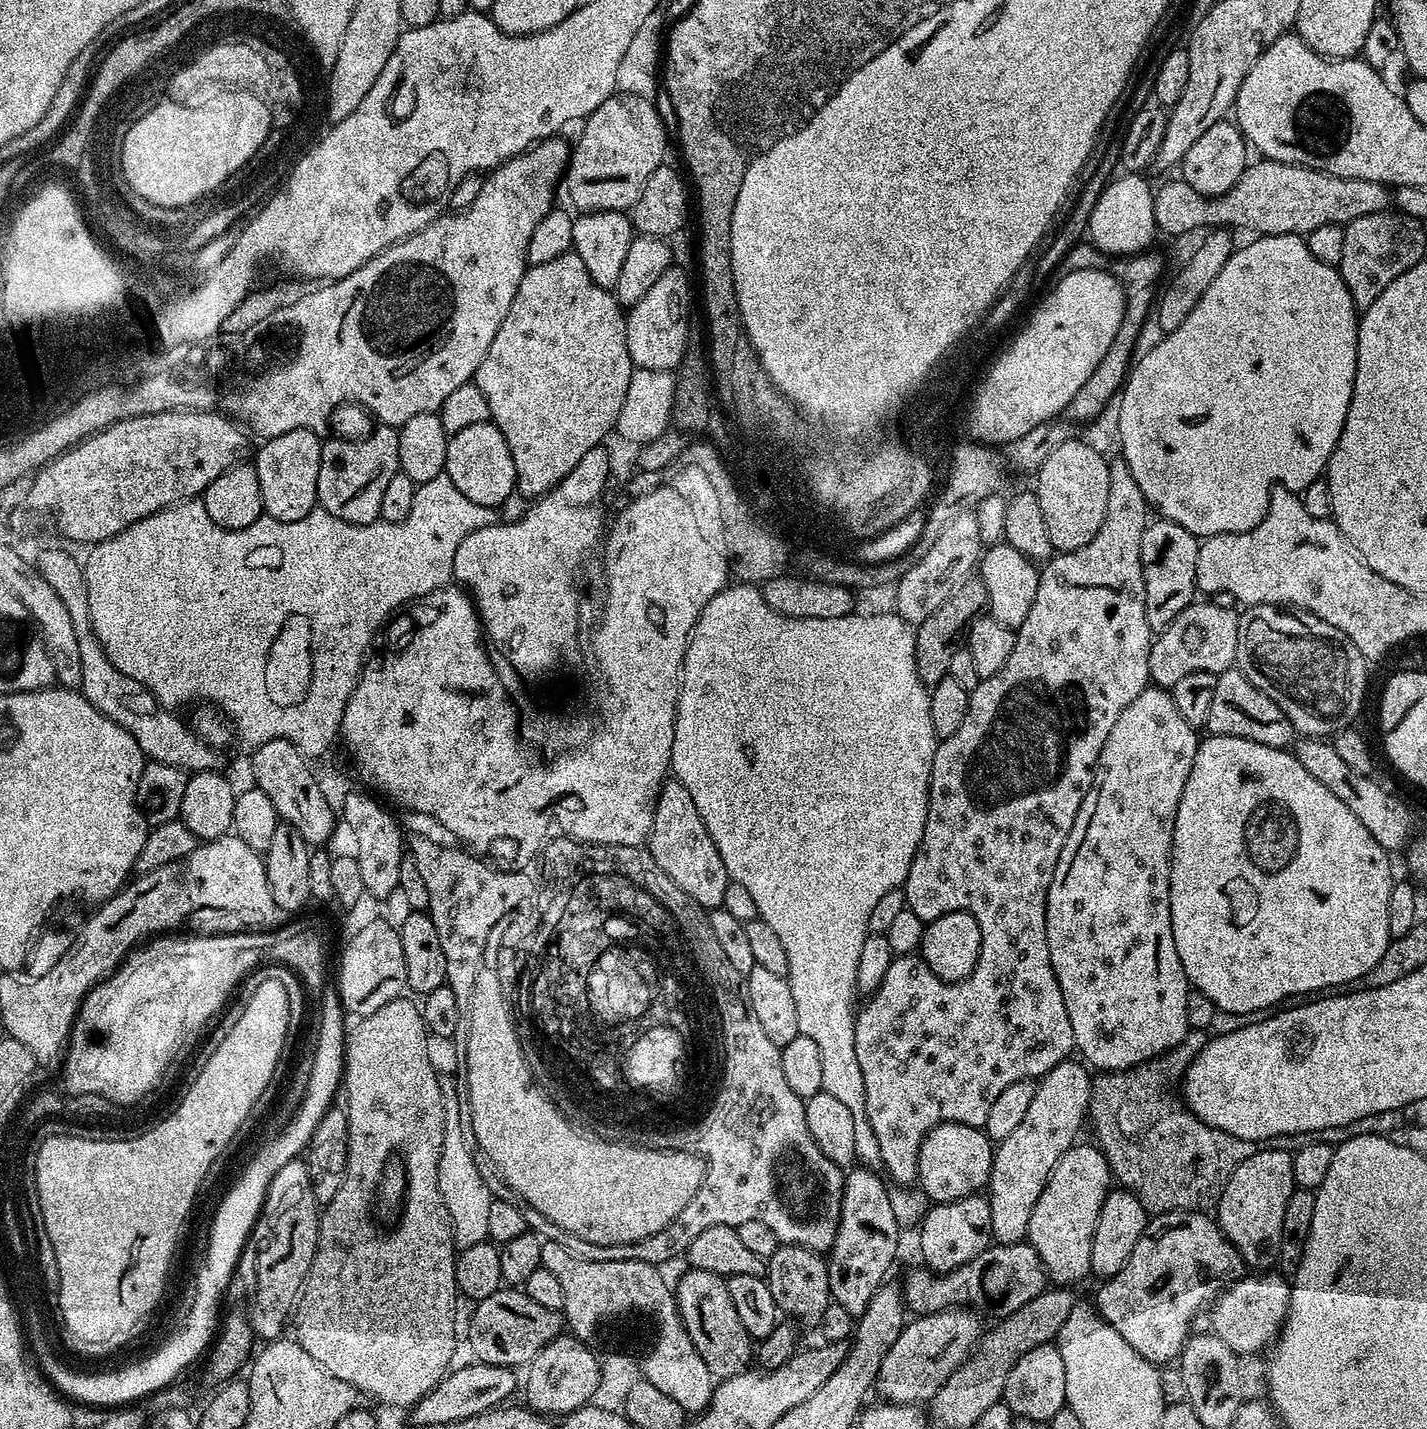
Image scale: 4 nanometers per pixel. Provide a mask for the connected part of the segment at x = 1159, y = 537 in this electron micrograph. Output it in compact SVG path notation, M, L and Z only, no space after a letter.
M1156 518L1149 523L1142 534L1140 547L1140 561L1144 567L1144 589L1146 590L1146 622L1153 633L1158 634L1182 610L1186 610L1193 603L1197 595L1196 563L1201 541L1190 530L1178 526L1174 522L1163 518Z

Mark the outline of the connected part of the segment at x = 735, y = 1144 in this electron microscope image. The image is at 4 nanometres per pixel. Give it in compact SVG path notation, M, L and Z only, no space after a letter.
M698 907L696 918L692 918L692 926L694 924L702 924L702 934L696 934L702 938L700 946L702 950L698 952L700 964L703 964L704 972L707 973L708 980L715 985L716 996L722 1002L724 1014L724 1024L726 1024L726 1046L728 1046L727 1061L727 1083L726 1088L722 1090L722 1098L719 1111L716 1116L708 1124L706 1134L702 1134L702 1138L694 1146L695 1151L706 1161L704 1170L704 1181L702 1186L698 1186L698 1194L694 1198L690 1198L690 1202L686 1206L686 1210L682 1210L682 1214L678 1214L678 1218L674 1218L674 1222L670 1222L670 1226L666 1226L662 1230L658 1230L658 1234L650 1234L650 1238L642 1238L638 1242L626 1242L625 1244L615 1244L614 1246L598 1246L594 1242L586 1242L586 1238L578 1238L578 1234L570 1234L570 1230L562 1230L562 1226L554 1226L554 1222L550 1222L550 1218L546 1218L546 1214L541 1214L538 1210L534 1210L534 1206L526 1203L520 1204L522 1210L522 1218L526 1218L526 1226L528 1231L536 1233L541 1241L549 1240L550 1242L558 1242L558 1246L570 1253L574 1258L579 1260L589 1260L590 1262L646 1262L647 1264L655 1264L657 1266L665 1266L671 1262L675 1256L683 1257L688 1251L690 1242L694 1242L694 1238L698 1238L698 1234L702 1234L702 1230L710 1230L710 1226L730 1226L735 1228L737 1224L742 1222L762 1222L766 1226L770 1226L770 1230L774 1230L774 1234L780 1239L781 1244L797 1244L803 1248L812 1248L821 1254L827 1253L832 1247L836 1231L838 1230L838 1222L840 1221L840 1207L842 1206L842 1194L844 1193L844 1177L841 1165L830 1162L826 1158L826 1154L822 1154L822 1150L814 1142L814 1138L810 1134L810 1130L806 1126L806 1110L804 1109L805 1097L794 1094L794 1090L790 1090L790 1086L786 1082L786 1074L782 1071L782 1054L780 1053L781 1045L770 1042L770 1038L766 1038L766 1033L762 1030L762 1025L758 1018L755 1017L753 1007L747 1002L746 992L744 989L744 978L740 972L735 970L730 963L730 958L723 953L722 946L718 943L718 938L714 935L713 927L710 926L708 912Z

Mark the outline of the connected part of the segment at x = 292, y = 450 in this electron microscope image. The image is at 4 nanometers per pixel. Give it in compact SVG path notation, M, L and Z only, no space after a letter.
M305 428L278 434L278 438L263 441L256 452L254 467L258 474L258 486L262 490L263 515L278 522L298 522L317 507L318 466L320 465L319 435Z

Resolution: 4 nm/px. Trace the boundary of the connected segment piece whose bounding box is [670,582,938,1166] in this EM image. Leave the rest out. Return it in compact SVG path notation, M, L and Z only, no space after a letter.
M736 582L710 598L694 626L684 655L680 697L676 703L671 775L682 782L686 790L690 790L690 798L694 798L698 814L702 814L702 822L706 822L710 838L714 846L718 846L718 854L722 854L729 881L746 886L746 891L754 897L754 906L758 906L759 919L772 927L786 950L786 979L790 994L794 994L794 1006L798 1006L798 1030L801 1036L811 1038L818 1045L822 1057L822 1091L839 1098L850 1109L850 1114L854 1114L854 1150L856 1160L864 1166L876 1166L881 1161L878 1138L874 1138L870 1118L866 1118L866 1082L862 1082L858 1054L854 1054L856 1022L852 996L856 992L858 957L862 955L862 941L870 934L870 910L874 910L874 905L885 894L890 894L890 890L903 889L910 862L914 862L922 842L922 830L926 830L930 774L938 743L934 722L930 722L930 688L915 668L915 644L913 625L891 612L877 616L849 614L842 618L794 618L784 616L772 607L755 583Z

